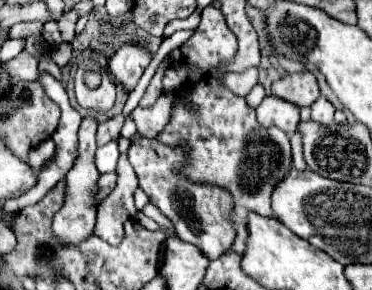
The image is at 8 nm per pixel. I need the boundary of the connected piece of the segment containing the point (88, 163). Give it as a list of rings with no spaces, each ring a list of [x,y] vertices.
[[[92,117],[82,119],[80,131],[78,131],[78,157],[72,165],[72,169],[66,173],[66,201],[64,207],[54,215],[52,229],[54,233],[66,241],[66,243],[80,243],[94,231],[96,223],[96,177],[100,177],[100,171],[94,165],[94,155],[96,155],[96,121]]]

